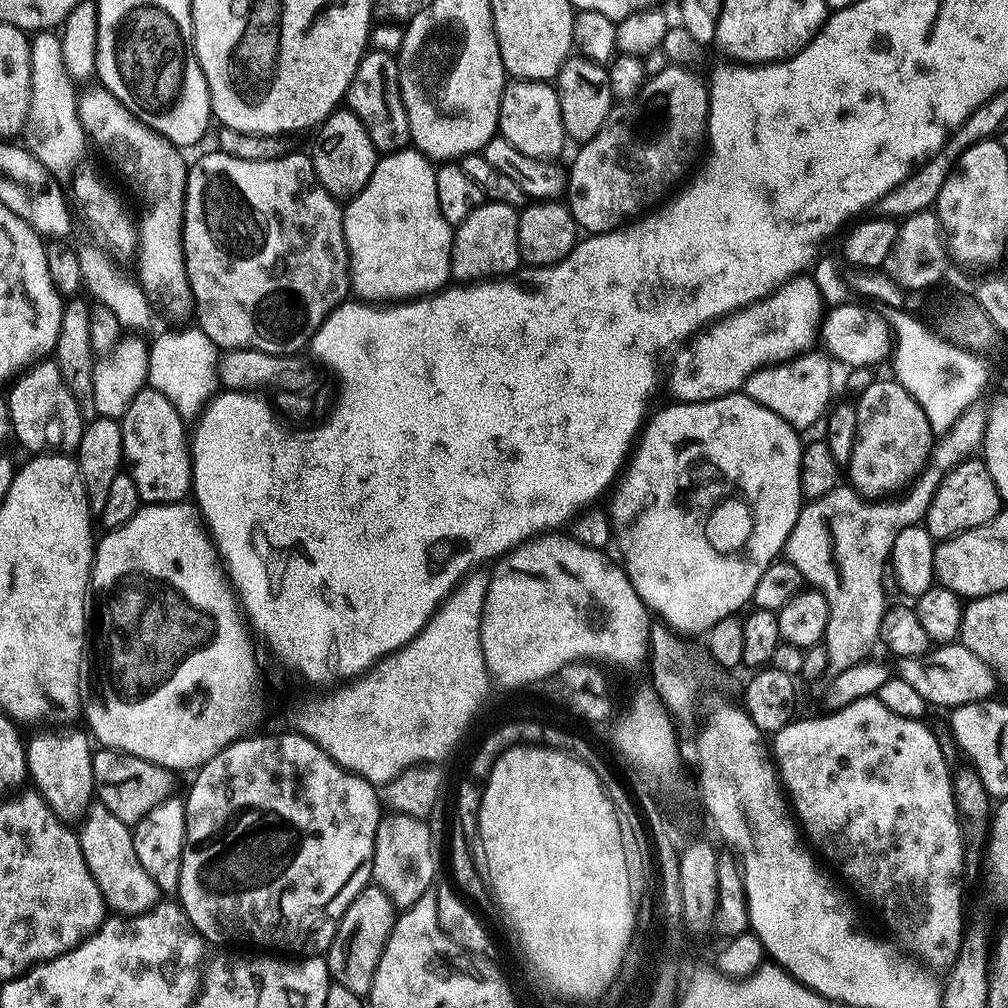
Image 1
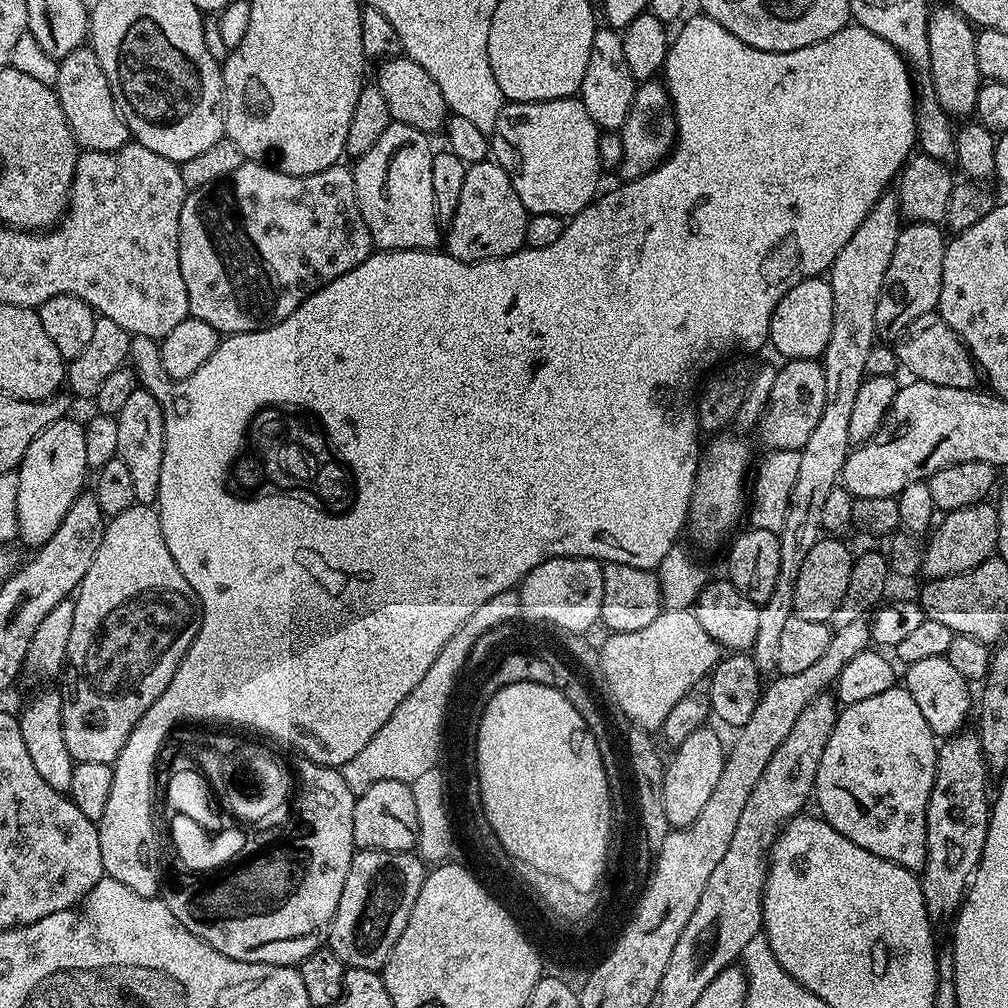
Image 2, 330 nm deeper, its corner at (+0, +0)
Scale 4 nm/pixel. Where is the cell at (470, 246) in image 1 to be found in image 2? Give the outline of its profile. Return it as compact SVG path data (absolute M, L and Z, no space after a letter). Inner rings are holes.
M495 159L469 164L462 198L458 198L458 210L454 210L452 223L446 228L446 251L449 256L465 260L468 264L514 254L525 247L529 215L522 206L522 198L518 198L514 191L510 174L506 174Z

